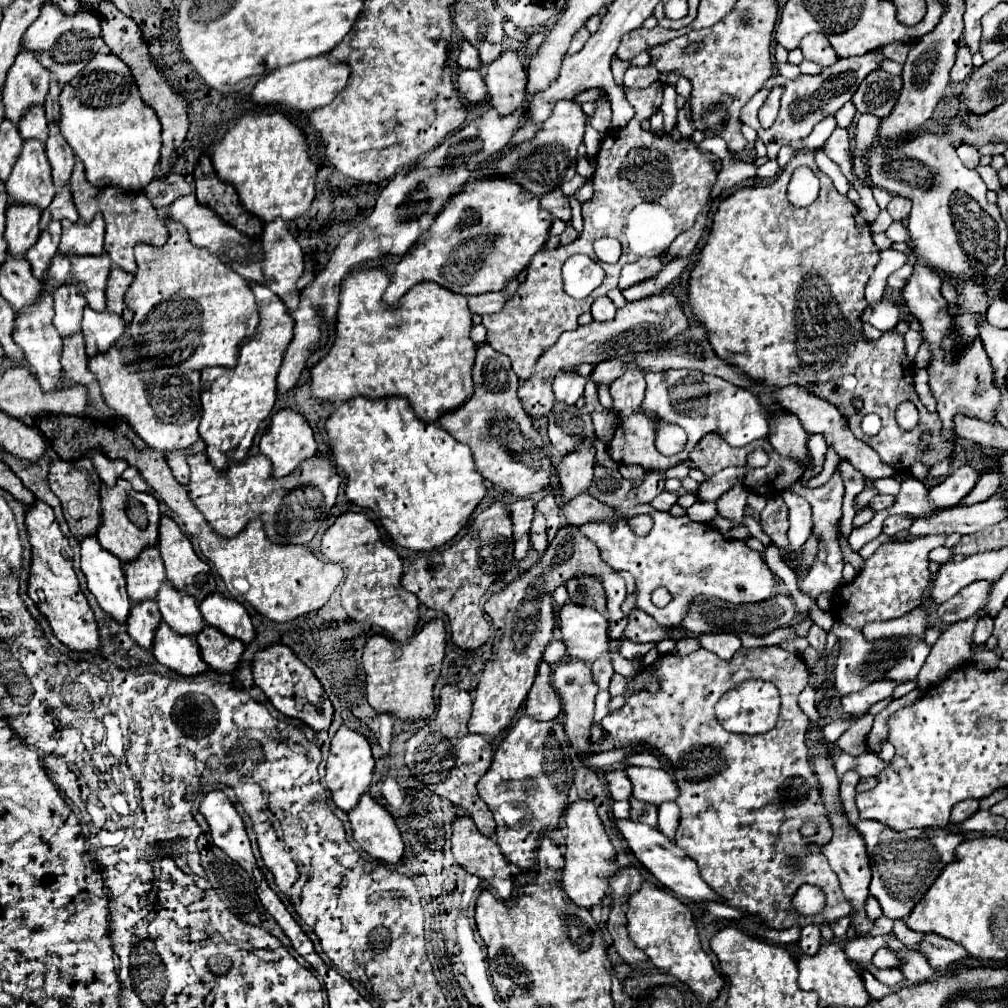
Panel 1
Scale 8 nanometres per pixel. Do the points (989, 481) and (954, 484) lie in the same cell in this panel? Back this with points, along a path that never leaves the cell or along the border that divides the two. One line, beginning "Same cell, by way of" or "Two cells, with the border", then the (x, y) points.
Two cells, with the border (962, 505), (964, 498), (973, 491), (974, 486), (978, 483), (983, 470)

